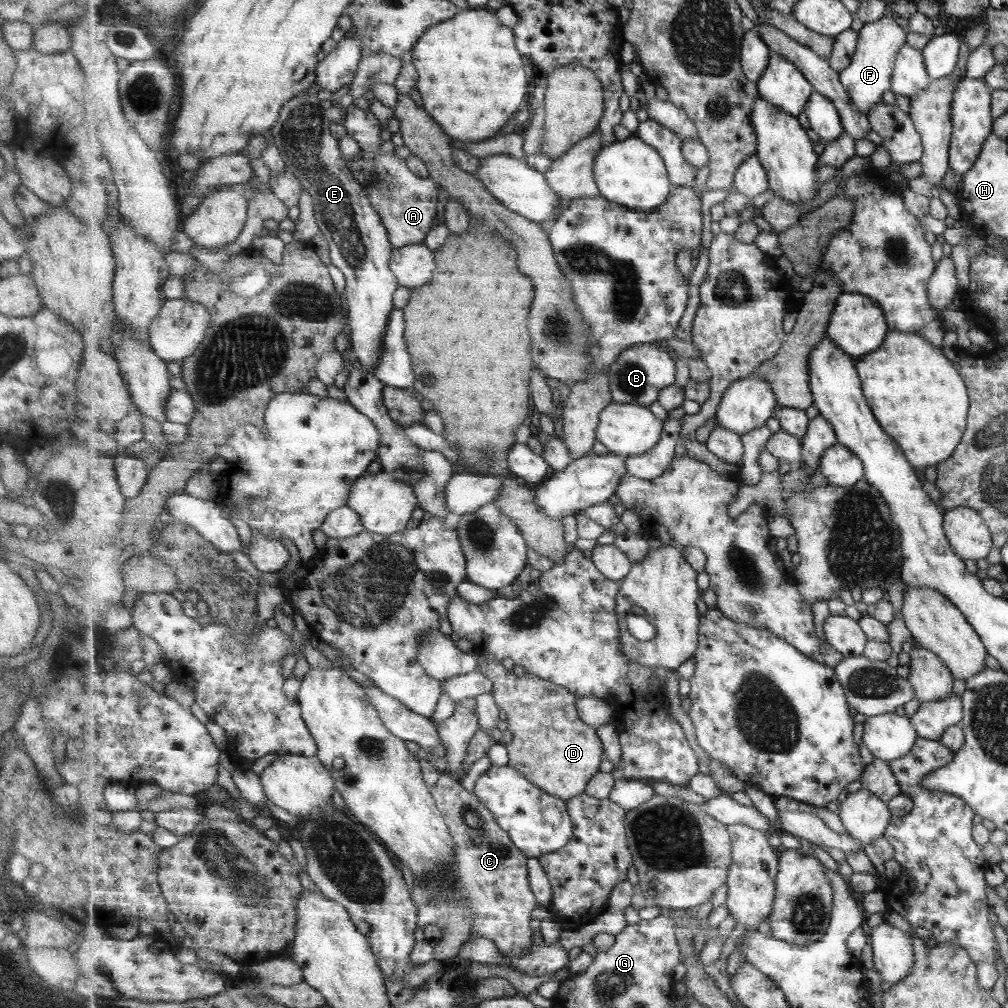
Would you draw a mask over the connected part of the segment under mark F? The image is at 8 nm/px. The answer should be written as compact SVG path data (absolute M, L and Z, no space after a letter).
M885 13L879 20L864 22L859 30L858 47L851 64L840 72L840 81L844 84L851 100L857 106L861 114L869 116L875 106L883 102L883 94L891 90L891 75L894 70L894 60L898 56L898 50L905 43L907 30L901 28L899 23L891 18L891 13Z

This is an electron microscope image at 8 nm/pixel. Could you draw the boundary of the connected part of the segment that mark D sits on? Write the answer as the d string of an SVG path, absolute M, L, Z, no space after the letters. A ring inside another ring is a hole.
M480 654L477 671L484 672L494 682L492 695L501 710L508 715L508 731L512 734L512 741L504 746L510 754L511 767L526 775L531 782L535 783L547 794L569 801L586 792L590 780L599 774L600 766L604 758L603 744L597 736L594 727L583 722L578 714L578 696L575 696L567 687L559 686L547 679L539 678L536 674L513 674L505 670L505 666L497 661L491 661Z

